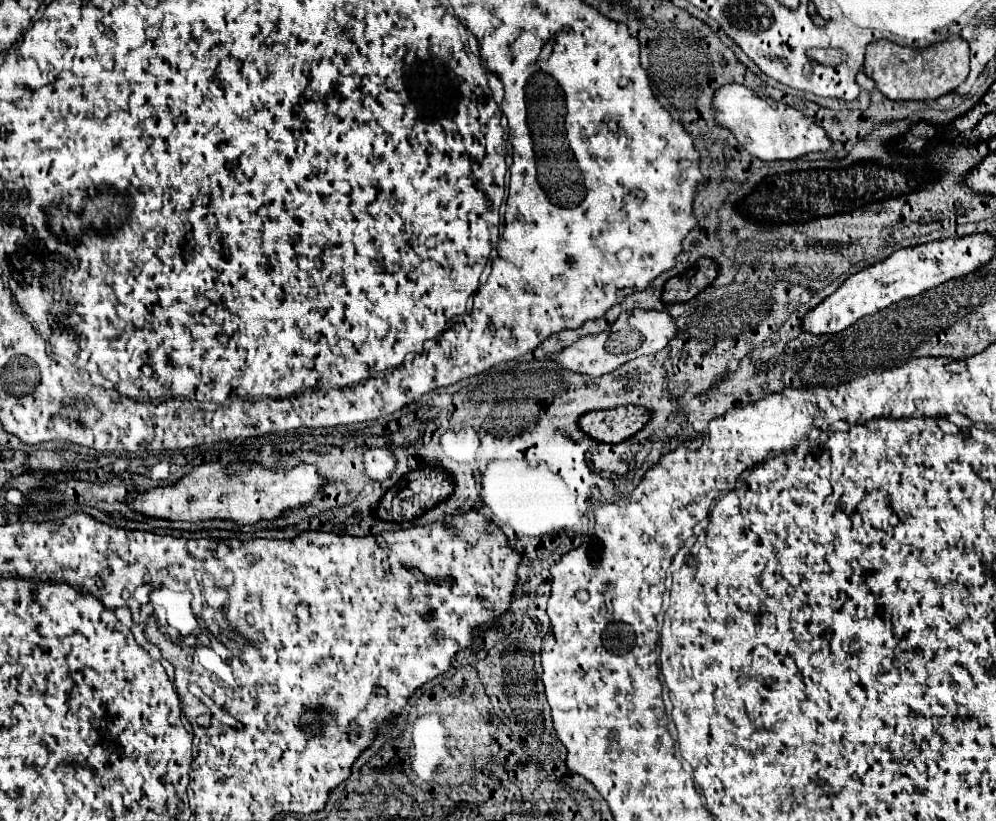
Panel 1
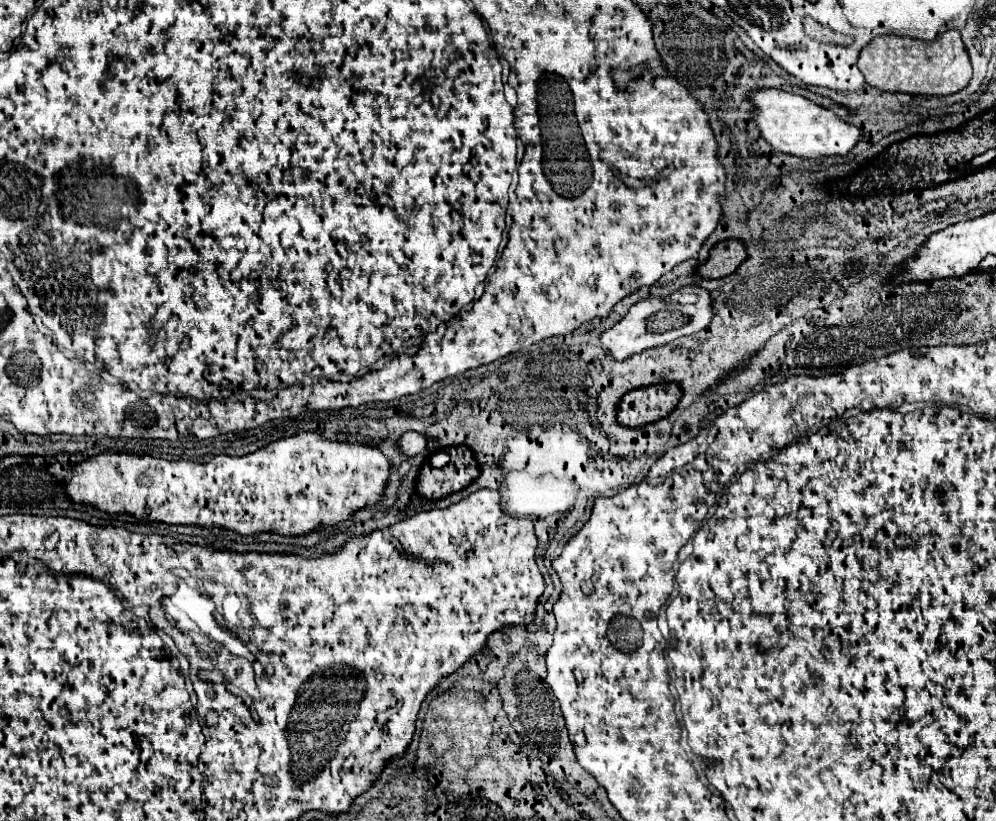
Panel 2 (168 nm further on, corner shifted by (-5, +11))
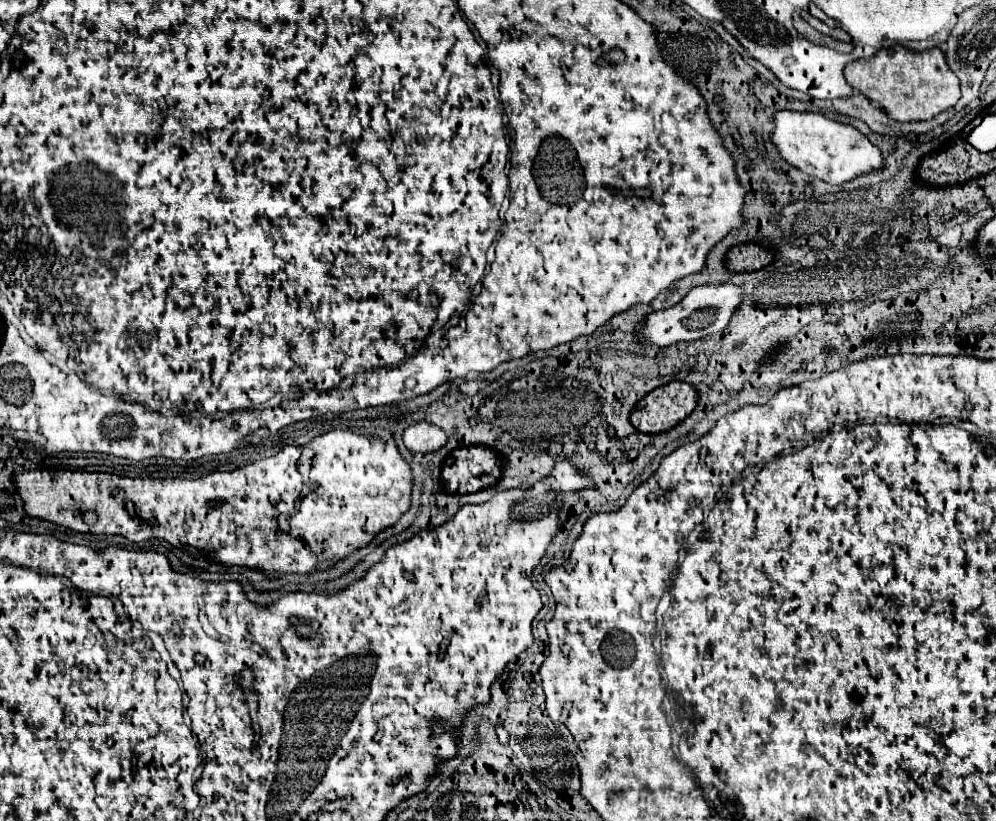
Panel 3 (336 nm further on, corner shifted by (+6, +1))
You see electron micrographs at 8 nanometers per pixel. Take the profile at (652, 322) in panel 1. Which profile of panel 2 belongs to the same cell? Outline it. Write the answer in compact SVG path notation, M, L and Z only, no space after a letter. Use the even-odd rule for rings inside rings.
M684 286L668 298L642 298L630 308L630 312L620 322L600 334L600 346L606 348L616 360L626 360L628 356L638 354L646 348L662 346L680 336L698 332L700 328L706 328L710 324L710 300L710 294L700 286Z

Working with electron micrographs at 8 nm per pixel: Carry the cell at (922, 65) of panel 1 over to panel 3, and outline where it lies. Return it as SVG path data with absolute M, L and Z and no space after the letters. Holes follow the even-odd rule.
M893 46L879 50L873 58L855 60L845 66L847 82L857 88L871 102L877 102L885 114L895 122L931 120L943 110L957 104L961 98L959 80L945 62L945 54L939 48L925 52L913 52L905 46Z

